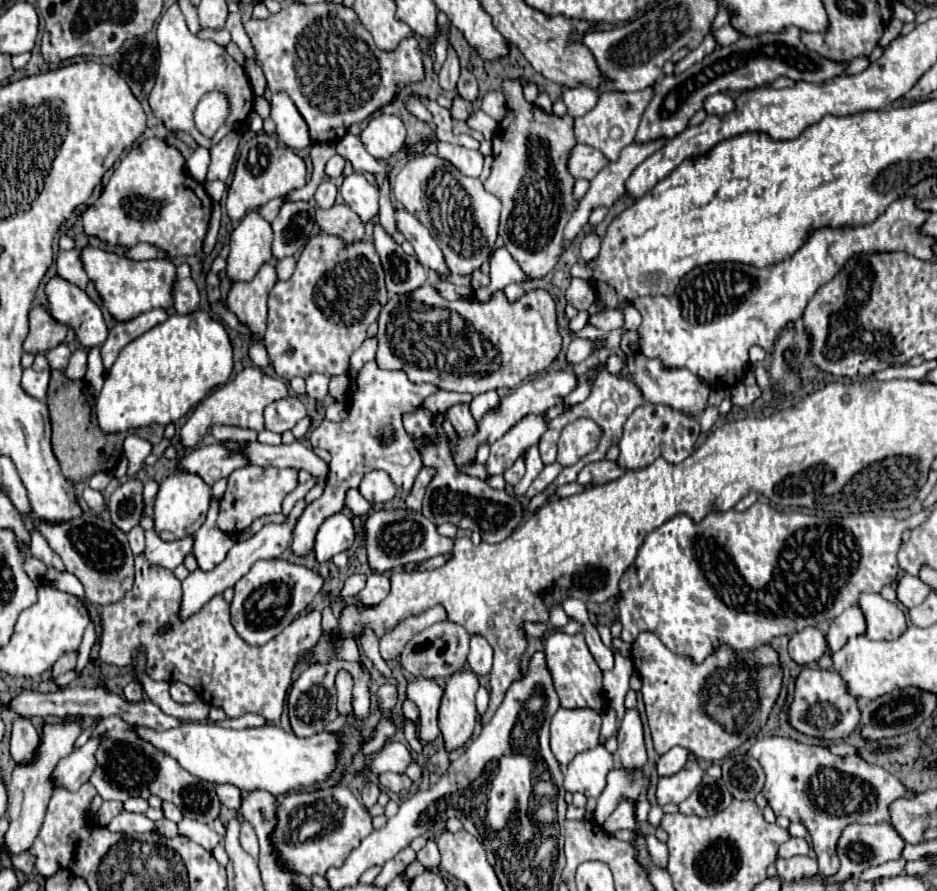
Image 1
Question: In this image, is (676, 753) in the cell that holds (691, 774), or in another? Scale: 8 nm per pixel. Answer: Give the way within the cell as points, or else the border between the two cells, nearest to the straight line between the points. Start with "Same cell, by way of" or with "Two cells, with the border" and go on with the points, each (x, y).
Two cells, with the border (660, 777), (669, 777), (673, 776), (673, 774), (678, 774), (679, 770), (682, 770), (685, 767), (685, 764), (688, 762), (688, 759), (691, 758)

